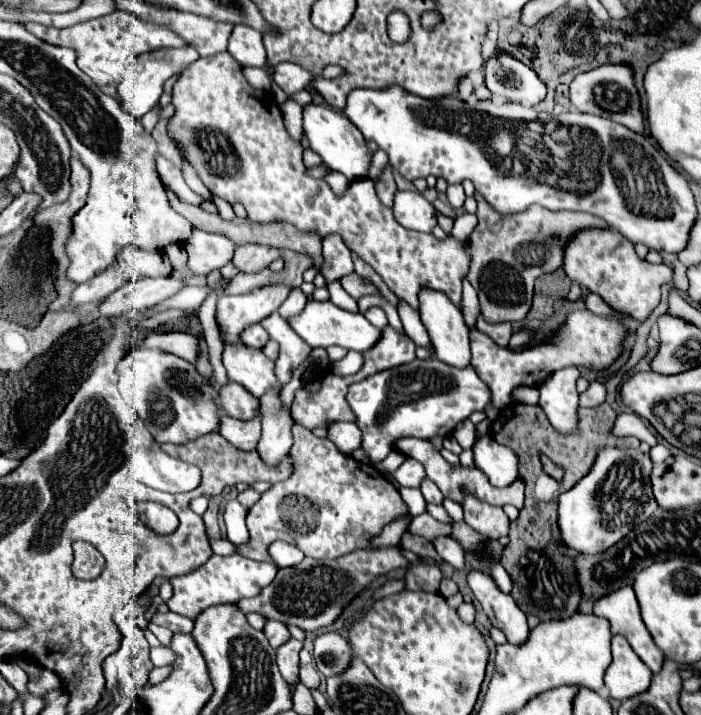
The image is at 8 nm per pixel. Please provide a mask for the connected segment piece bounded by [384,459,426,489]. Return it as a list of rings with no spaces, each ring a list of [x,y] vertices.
[[[406,459],[396,473],[385,472],[384,474],[387,477],[392,476],[402,487],[416,487],[416,489],[420,487],[420,481],[426,477],[424,467],[412,459]]]

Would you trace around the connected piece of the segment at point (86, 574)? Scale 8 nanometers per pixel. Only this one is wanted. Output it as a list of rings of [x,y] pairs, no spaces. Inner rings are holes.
[[[76,541],[72,545],[74,549],[74,563],[72,563],[72,573],[80,580],[93,580],[104,569],[104,557],[102,553],[84,541]]]

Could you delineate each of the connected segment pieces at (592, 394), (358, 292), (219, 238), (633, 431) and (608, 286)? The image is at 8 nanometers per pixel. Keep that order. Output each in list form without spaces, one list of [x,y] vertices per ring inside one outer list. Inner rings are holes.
[[[599,380],[590,382],[588,389],[579,395],[580,407],[595,407],[606,401],[606,388]]]
[[[350,273],[350,275],[342,277],[340,283],[342,283],[342,287],[346,289],[346,293],[350,293],[354,299],[360,299],[360,297],[364,297],[364,295],[380,295],[380,297],[382,297],[380,289],[378,289],[374,283],[362,281],[356,273]]]
[[[198,229],[192,233],[186,245],[190,245],[190,255],[188,255],[190,271],[202,275],[208,275],[212,269],[224,267],[234,253],[234,245],[228,237]]]
[[[620,413],[616,423],[612,425],[610,433],[614,437],[638,437],[640,441],[646,441],[650,447],[656,445],[656,437],[642,423],[642,419],[638,415],[634,415],[634,413]]]
[[[580,229],[564,247],[564,271],[580,287],[598,293],[606,303],[616,311],[630,313],[632,317],[644,321],[660,301],[660,289],[666,283],[672,283],[674,269],[660,263],[648,263],[640,259],[634,251],[634,245],[620,237],[612,229]],[[608,277],[608,279],[606,279]]]

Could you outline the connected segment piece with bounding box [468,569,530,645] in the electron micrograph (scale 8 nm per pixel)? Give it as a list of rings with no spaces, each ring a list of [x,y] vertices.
[[[470,569],[468,585],[474,597],[480,601],[486,615],[490,617],[492,625],[504,631],[504,635],[508,637],[508,643],[518,645],[520,641],[526,641],[530,631],[526,623],[526,613],[518,607],[512,595],[506,595],[498,589],[498,585],[494,583],[488,571]]]

